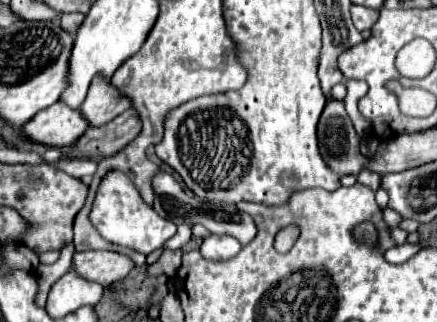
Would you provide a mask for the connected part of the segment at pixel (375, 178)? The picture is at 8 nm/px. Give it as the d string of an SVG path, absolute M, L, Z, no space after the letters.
M362 169L360 171L360 175L358 175L358 183L362 183L362 185L368 185L372 191L376 191L378 187L380 187L380 183L382 183L382 175L380 173L376 173L376 171L370 171L370 169Z

